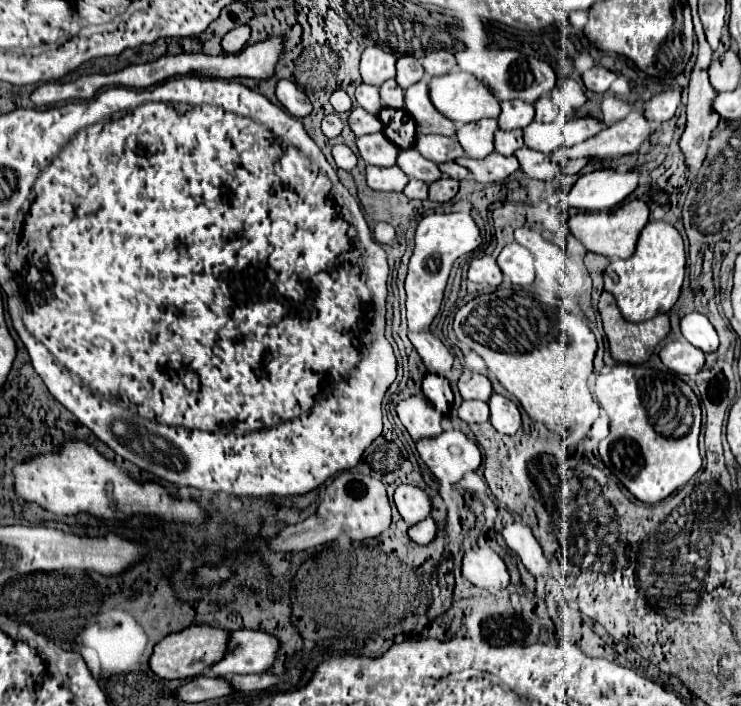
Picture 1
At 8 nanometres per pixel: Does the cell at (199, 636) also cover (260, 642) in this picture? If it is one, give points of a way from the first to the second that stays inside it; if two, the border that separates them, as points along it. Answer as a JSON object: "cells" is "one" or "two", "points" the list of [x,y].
{"cells":"two","points":[[210,673],[211,668],[216,663],[218,663],[219,660],[224,659],[225,654],[229,649],[231,631]]}

